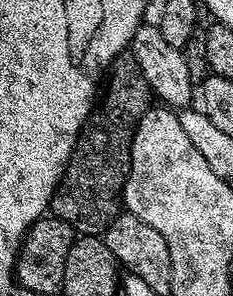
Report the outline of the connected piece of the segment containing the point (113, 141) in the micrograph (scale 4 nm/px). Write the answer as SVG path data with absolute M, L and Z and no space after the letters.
M133 54L115 57L107 72L107 82L77 137L67 169L49 203L52 218L67 221L78 236L100 236L116 221L123 211L135 129L150 106L151 92Z

